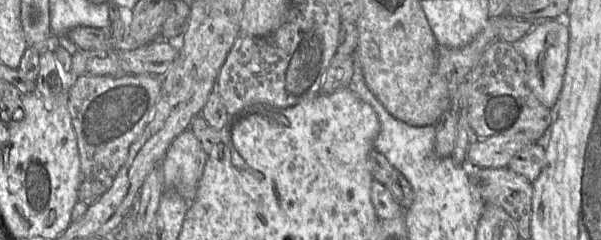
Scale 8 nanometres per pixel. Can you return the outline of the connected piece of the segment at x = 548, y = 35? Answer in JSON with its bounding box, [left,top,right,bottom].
[512,19,570,110]

